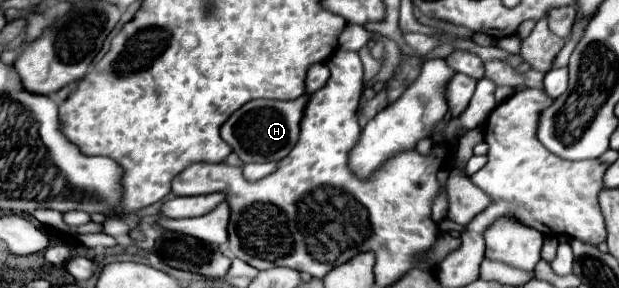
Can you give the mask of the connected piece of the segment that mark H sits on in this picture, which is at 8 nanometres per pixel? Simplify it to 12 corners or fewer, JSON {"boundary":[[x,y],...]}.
{"boundary":[[309,95],[255,99],[221,127],[243,165],[281,161]]}

